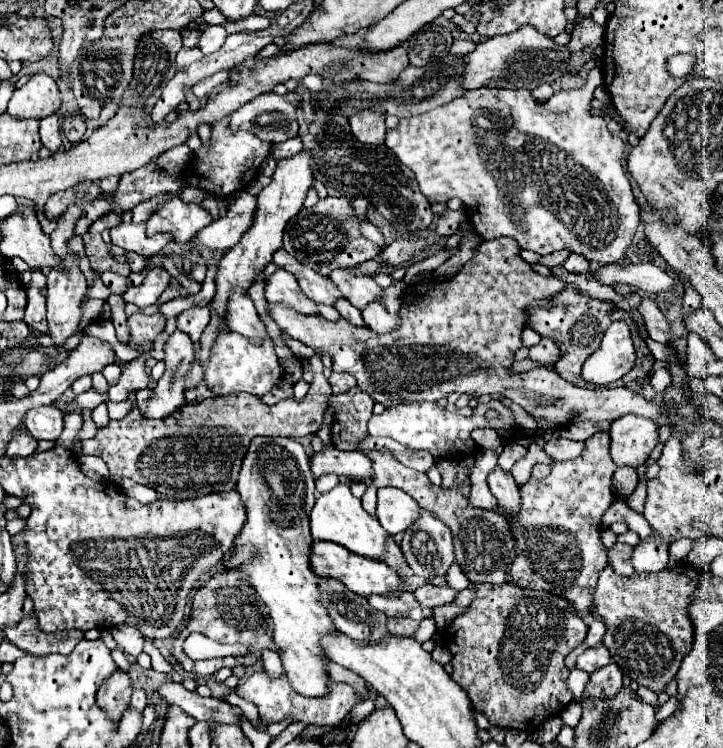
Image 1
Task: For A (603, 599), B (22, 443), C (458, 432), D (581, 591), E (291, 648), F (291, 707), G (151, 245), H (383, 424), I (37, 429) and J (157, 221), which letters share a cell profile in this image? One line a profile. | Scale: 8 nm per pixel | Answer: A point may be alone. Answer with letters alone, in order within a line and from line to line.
A
B
C H
D
E
F
G
I
J

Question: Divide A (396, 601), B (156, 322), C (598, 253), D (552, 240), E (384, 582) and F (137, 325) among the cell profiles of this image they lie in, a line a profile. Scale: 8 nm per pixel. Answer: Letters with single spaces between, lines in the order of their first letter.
A
B F
C D
E

